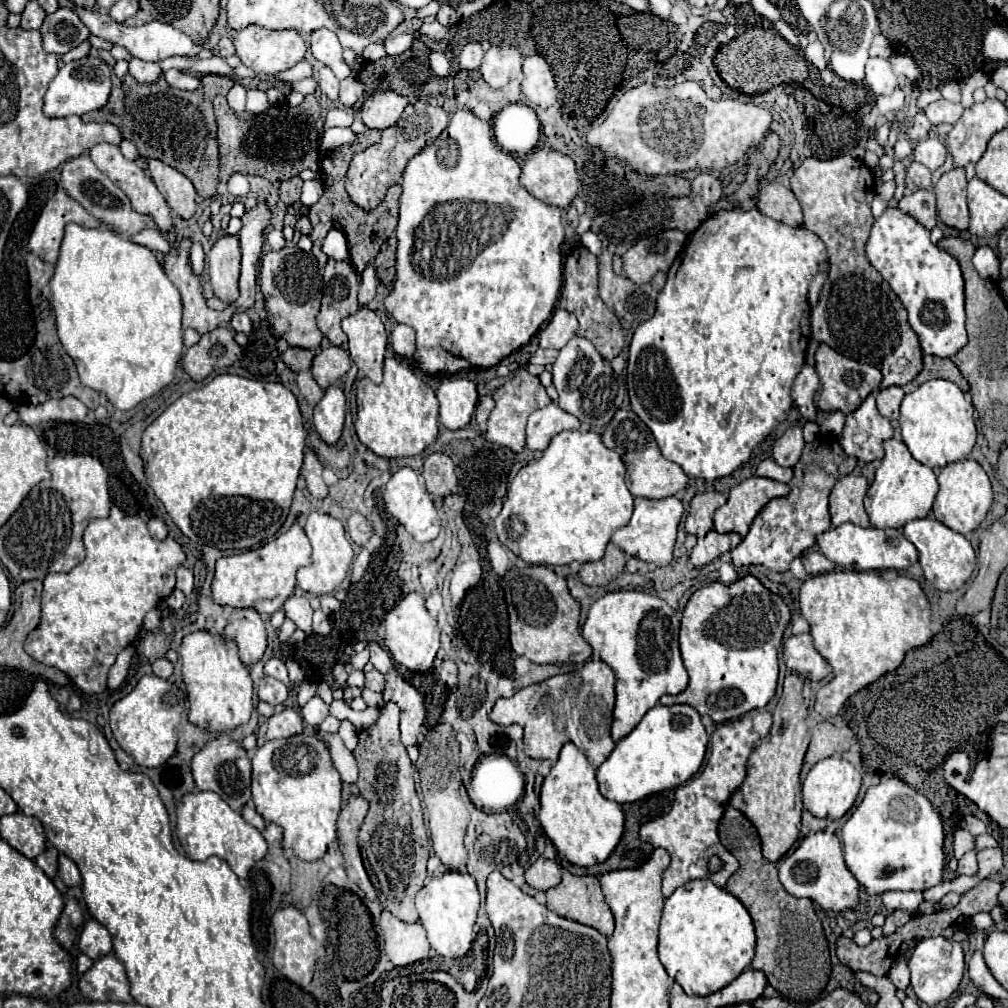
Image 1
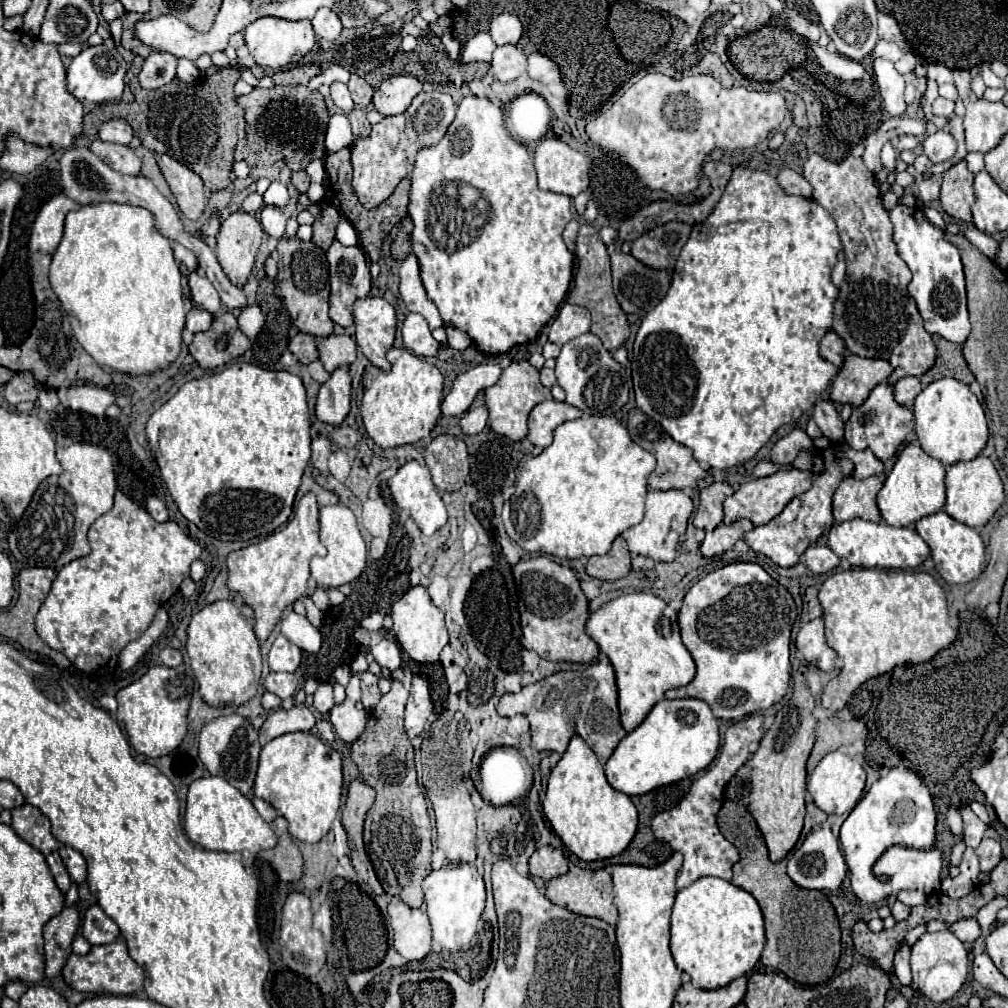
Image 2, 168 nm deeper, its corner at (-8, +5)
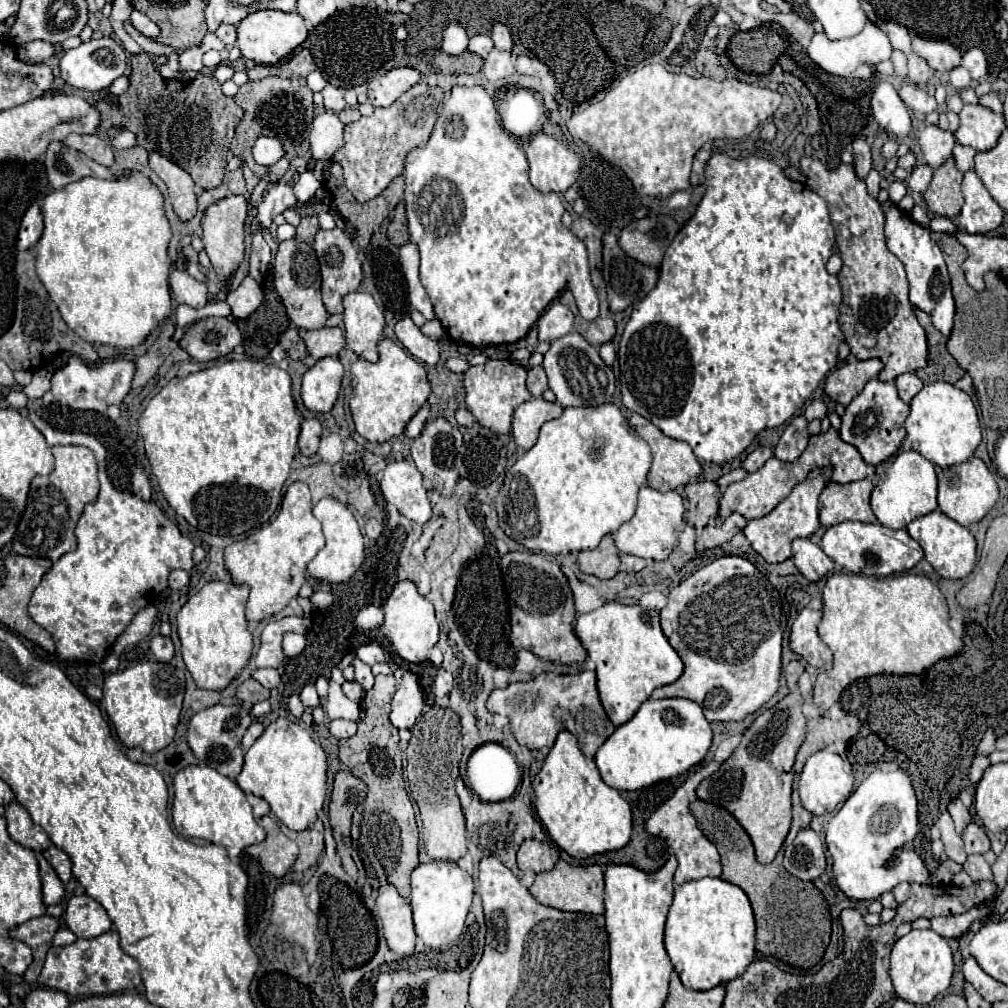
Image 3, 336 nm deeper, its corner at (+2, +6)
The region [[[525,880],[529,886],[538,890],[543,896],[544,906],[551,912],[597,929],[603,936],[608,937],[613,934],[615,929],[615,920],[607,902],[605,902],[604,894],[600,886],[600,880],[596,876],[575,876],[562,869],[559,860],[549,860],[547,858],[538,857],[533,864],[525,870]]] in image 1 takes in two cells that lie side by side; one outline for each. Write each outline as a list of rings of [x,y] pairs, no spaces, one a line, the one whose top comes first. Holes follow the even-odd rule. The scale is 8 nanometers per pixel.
[[[538,857],[524,871],[526,883],[541,894],[557,886],[562,880],[563,869],[559,860]]]
[[[567,869],[562,871],[562,880],[557,886],[549,888],[542,894],[544,899],[544,906],[551,912],[572,920],[584,924],[584,926],[590,926],[597,929],[603,936],[608,937],[613,934],[615,929],[615,920],[609,908],[607,902],[605,902],[604,894],[601,890],[600,880],[596,876],[575,876],[568,872]]]

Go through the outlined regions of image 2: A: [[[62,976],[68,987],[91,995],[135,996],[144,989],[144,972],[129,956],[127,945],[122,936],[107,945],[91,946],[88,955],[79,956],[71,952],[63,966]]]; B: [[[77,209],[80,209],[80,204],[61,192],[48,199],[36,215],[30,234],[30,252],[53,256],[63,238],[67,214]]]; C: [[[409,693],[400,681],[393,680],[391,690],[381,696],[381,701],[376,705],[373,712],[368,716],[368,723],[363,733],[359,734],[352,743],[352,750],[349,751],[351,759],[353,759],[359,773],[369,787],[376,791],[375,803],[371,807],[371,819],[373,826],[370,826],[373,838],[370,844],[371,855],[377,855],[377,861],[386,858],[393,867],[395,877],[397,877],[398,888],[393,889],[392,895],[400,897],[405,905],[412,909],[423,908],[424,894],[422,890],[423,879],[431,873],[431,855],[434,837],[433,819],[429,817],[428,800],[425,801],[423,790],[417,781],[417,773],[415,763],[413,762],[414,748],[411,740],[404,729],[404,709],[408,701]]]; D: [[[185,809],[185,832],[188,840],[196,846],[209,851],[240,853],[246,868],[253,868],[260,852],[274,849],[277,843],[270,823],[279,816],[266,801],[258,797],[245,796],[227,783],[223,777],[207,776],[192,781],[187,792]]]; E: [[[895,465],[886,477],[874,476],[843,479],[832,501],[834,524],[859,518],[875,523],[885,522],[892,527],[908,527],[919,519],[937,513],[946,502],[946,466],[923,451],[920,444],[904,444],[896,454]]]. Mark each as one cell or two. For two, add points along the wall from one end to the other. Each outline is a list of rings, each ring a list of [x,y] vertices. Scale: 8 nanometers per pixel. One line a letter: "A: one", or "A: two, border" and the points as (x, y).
A: one
B: one
C: one
D: two, border (248, 796), (256, 812), (269, 824)
E: two, border (883, 477), (882, 487), (875, 495), (875, 502), (883, 520)

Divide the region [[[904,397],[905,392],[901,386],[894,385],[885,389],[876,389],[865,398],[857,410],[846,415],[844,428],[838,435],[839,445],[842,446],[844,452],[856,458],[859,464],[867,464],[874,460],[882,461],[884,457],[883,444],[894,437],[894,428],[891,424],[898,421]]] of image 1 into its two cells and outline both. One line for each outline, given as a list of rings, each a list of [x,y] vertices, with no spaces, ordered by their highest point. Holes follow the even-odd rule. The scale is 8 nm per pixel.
[[[889,386],[885,389],[876,389],[872,392],[876,401],[876,408],[881,415],[892,423],[898,421],[900,415],[900,406],[904,400],[905,392],[901,386]]]
[[[873,393],[869,394],[857,410],[846,415],[844,428],[840,435],[838,435],[839,445],[842,446],[847,455],[856,458],[859,461],[859,464],[867,464],[869,462],[874,462],[874,460],[882,461],[884,457],[883,444],[885,441],[894,437],[894,428],[891,424],[891,420],[884,418],[879,410],[877,410]]]

